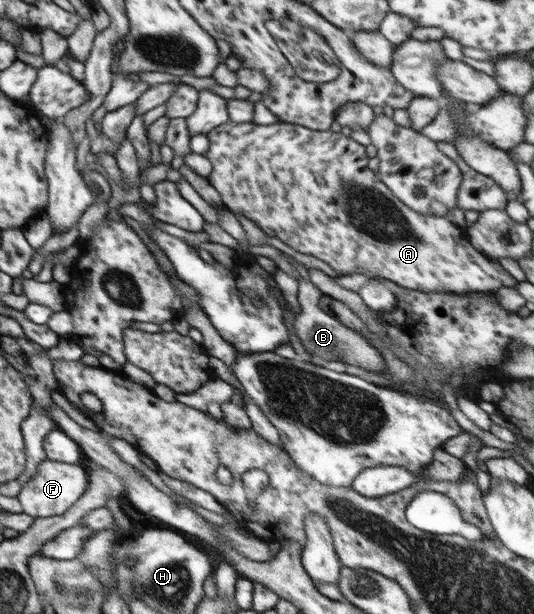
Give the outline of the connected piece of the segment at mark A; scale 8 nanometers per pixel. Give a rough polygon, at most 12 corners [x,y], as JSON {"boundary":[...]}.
{"boundary":[[225,122],[207,180],[268,237],[422,292],[517,281],[366,146]]}

